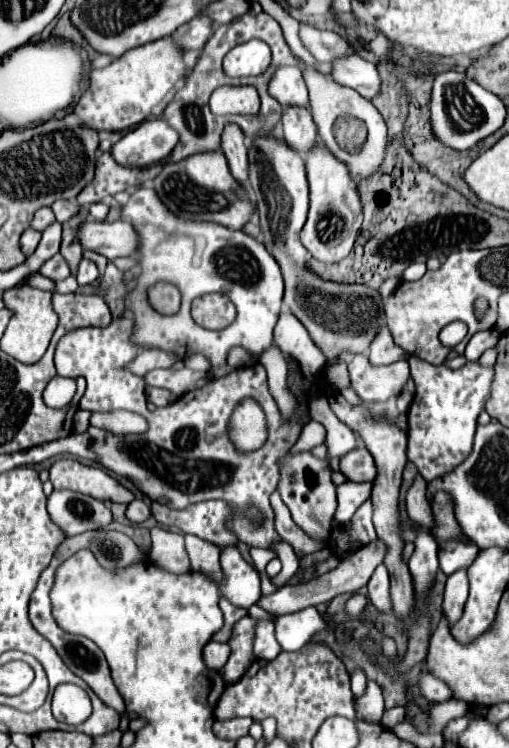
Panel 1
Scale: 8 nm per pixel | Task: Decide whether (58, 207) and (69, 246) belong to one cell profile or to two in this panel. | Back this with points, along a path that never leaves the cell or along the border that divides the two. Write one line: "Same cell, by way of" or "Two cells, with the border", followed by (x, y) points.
Two cells, with the border (62, 224), (65, 224), (67, 221), (73, 220), (73, 217), (80, 216), (80, 212), (82, 211), (83, 207)

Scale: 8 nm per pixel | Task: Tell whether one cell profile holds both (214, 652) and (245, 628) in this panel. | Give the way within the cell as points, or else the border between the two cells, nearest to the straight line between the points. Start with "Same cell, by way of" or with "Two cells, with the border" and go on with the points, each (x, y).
Two cells, with the border (219, 672), (225, 666), (225, 663), (228, 661), (230, 655), (230, 647), (226, 643)

